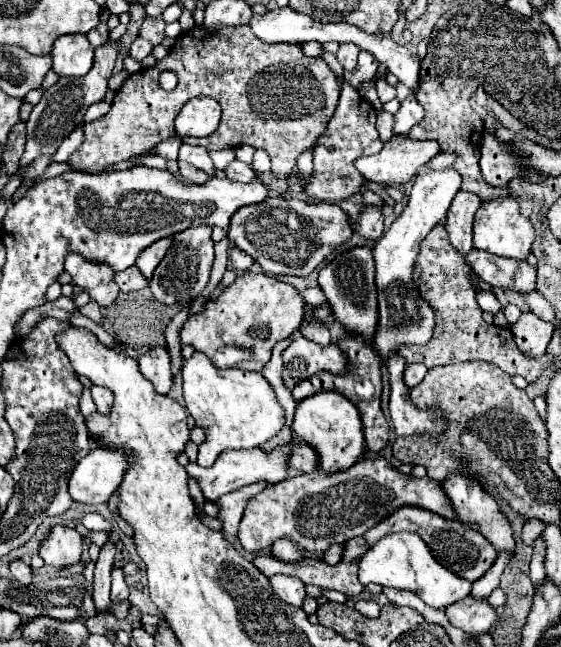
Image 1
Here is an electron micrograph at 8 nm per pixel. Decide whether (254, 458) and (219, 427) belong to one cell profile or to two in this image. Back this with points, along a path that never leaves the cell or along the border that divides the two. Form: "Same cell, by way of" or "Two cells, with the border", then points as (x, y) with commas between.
Two cells, with the border (197, 463), (204, 468), (209, 468), (223, 451), (260, 447)

